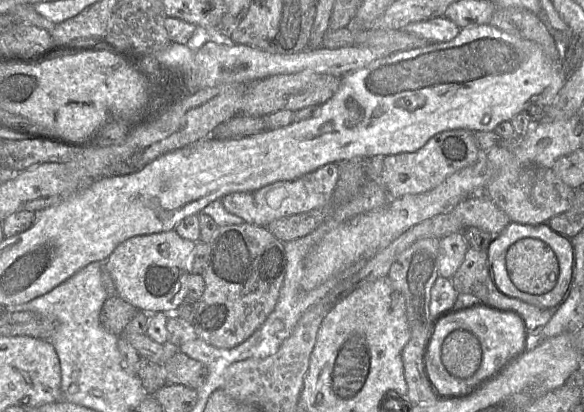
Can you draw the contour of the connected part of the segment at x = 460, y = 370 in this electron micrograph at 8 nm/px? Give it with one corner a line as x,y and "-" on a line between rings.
467,330
449,333
441,346
441,362
454,378
472,377
482,362
482,349
478,339

